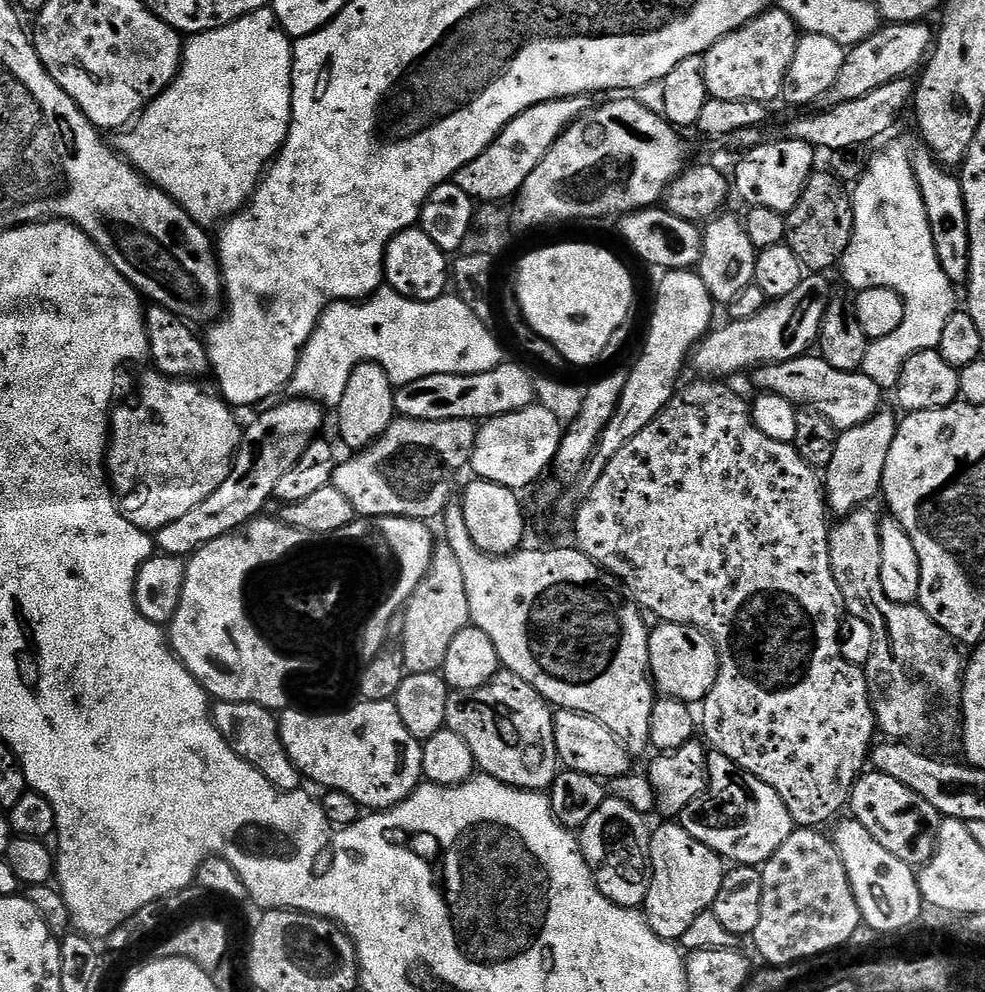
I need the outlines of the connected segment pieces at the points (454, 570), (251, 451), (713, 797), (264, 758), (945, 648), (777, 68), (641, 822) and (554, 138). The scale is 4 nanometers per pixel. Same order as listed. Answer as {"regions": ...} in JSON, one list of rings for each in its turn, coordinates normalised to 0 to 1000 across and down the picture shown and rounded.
{"regions":[[[[444,547],[438,571],[408,614],[410,642],[404,646],[404,652],[410,664],[411,678],[447,677],[453,667],[453,658],[461,648],[461,642],[470,633],[476,632],[478,624],[473,587],[469,587],[469,570],[455,547]]],[[[288,401],[280,406],[272,409],[277,409],[277,411],[269,410],[267,412],[269,415],[253,431],[251,428],[247,432],[244,451],[240,454],[236,473],[229,486],[225,486],[225,490],[221,490],[221,494],[217,498],[213,498],[213,502],[209,502],[209,506],[201,506],[201,510],[197,510],[197,514],[193,514],[193,518],[181,522],[181,526],[177,526],[173,530],[164,530],[161,536],[157,537],[157,551],[165,559],[184,563],[194,560],[196,556],[201,555],[205,548],[211,548],[217,542],[232,539],[247,532],[252,525],[261,523],[267,517],[264,515],[271,510],[272,503],[275,505],[279,501],[282,486],[290,479],[290,474],[294,474],[294,470],[298,470],[298,466],[303,466],[303,462],[307,462],[307,458],[311,458],[311,450],[315,450],[315,446],[326,439],[325,430],[329,427],[330,414],[320,403]]],[[[720,757],[718,775],[717,796],[696,813],[688,830],[709,849],[721,853],[721,857],[744,872],[775,872],[806,837],[798,808],[778,788],[741,768],[732,758]]],[[[219,708],[213,714],[215,726],[219,729],[220,736],[229,744],[229,748],[274,792],[278,792],[284,798],[303,798],[307,794],[307,783],[303,772],[294,768],[294,760],[290,760],[290,752],[286,752],[286,740],[284,739],[284,727],[281,719],[275,714],[268,714],[258,708]]],[[[878,510],[870,512],[868,516],[864,516],[862,520],[856,521],[852,526],[844,529],[841,538],[841,549],[843,550],[843,567],[845,568],[845,578],[847,579],[847,587],[851,587],[851,595],[857,600],[857,612],[860,620],[867,623],[875,623],[875,627],[879,627],[879,631],[883,631],[883,635],[887,635],[887,655],[883,659],[879,676],[881,679],[881,693],[885,695],[885,715],[889,721],[889,732],[894,739],[897,738],[903,747],[917,748],[927,752],[933,752],[938,756],[950,756],[946,754],[962,754],[966,749],[974,747],[977,742],[977,715],[975,712],[975,702],[979,698],[979,675],[981,672],[980,662],[975,662],[976,654],[964,639],[960,639],[960,635],[956,635],[956,631],[952,631],[952,627],[948,627],[948,623],[944,623],[944,619],[937,617],[930,609],[909,609],[904,607],[904,603],[899,603],[899,595],[895,595],[895,542],[893,541],[894,521],[889,521],[885,517],[884,511]]],[[[785,6],[779,12],[774,12],[761,22],[757,22],[749,30],[737,34],[721,50],[716,52],[715,74],[717,75],[717,91],[722,99],[733,99],[737,103],[770,103],[777,107],[783,106],[783,101],[791,102],[796,92],[798,71],[802,67],[802,58],[806,58],[806,50],[810,46],[813,33],[808,24],[791,6]]],[[[614,804],[611,813],[607,813],[607,817],[603,817],[599,829],[595,829],[595,833],[588,836],[587,839],[589,856],[595,865],[597,875],[601,879],[601,884],[607,893],[607,897],[615,905],[619,905],[619,909],[623,909],[632,915],[649,916],[658,900],[660,885],[662,884],[660,831],[658,830],[659,828],[655,823],[648,817],[644,817],[644,813],[638,813],[636,808],[630,806]]],[[[576,97],[565,101],[555,101],[546,107],[538,107],[530,115],[523,117],[515,127],[504,137],[504,142],[481,163],[469,167],[461,178],[461,184],[469,188],[473,196],[481,204],[488,207],[502,206],[505,204],[519,203],[527,195],[528,190],[542,175],[542,167],[554,159],[558,147],[566,143],[569,136],[578,129],[580,125],[598,112],[599,103],[597,97]]]]}

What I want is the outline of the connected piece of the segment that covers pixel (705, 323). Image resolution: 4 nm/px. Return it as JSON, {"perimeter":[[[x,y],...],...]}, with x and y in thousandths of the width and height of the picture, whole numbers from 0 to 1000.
{"perimeter":[[[695,272],[692,274],[675,273],[666,290],[666,303],[662,306],[662,320],[658,323],[658,340],[654,343],[654,352],[646,363],[646,368],[639,370],[635,392],[631,393],[630,403],[623,413],[622,420],[606,446],[602,457],[591,479],[594,489],[600,490],[615,474],[619,462],[672,417],[672,413],[681,405],[688,394],[686,382],[694,375],[694,367],[699,366],[701,360],[708,347],[719,338],[724,330],[723,310],[725,303],[721,292],[717,292],[717,284],[713,284],[710,273]]]}

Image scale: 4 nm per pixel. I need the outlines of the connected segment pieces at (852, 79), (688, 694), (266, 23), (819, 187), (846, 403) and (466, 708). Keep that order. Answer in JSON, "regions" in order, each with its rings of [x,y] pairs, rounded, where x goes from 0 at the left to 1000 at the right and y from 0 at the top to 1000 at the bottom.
{"regions":[[[[938,22],[933,24],[898,23],[883,38],[864,45],[857,53],[851,83],[847,83],[843,91],[839,91],[835,102],[836,108],[846,109],[847,106],[855,103],[867,103],[883,95],[883,91],[891,91],[891,87],[899,87],[899,83],[926,75],[922,73],[929,74],[939,64],[940,53],[948,44],[948,32],[947,29],[945,32],[942,26]]],[[[672,627],[659,636],[658,671],[665,697],[671,703],[693,706],[699,712],[715,707],[729,683],[729,659],[722,643],[713,635],[695,629]]],[[[275,7],[263,8],[253,16],[242,18],[221,30],[192,35],[185,48],[183,72],[180,73],[169,92],[160,95],[160,99],[156,99],[146,108],[145,113],[138,118],[133,128],[119,136],[122,138],[116,141],[118,152],[131,165],[135,165],[153,185],[158,186],[173,200],[177,200],[177,204],[181,204],[189,212],[189,216],[193,216],[198,226],[212,228],[211,226],[220,225],[219,227],[222,227],[239,214],[243,214],[255,202],[272,166],[276,164],[280,154],[290,143],[290,135],[294,131],[296,122],[296,45],[297,41],[280,21]]],[[[841,171],[832,172],[825,172],[823,179],[814,192],[814,200],[810,200],[810,208],[806,208],[806,212],[799,215],[800,227],[796,237],[802,252],[806,252],[810,264],[814,264],[814,268],[824,276],[837,276],[842,273],[840,270],[848,271],[852,267],[853,261],[859,256],[859,248],[863,248],[865,233],[867,232],[865,199],[862,191],[856,184],[853,184],[845,173]]],[[[817,357],[793,367],[778,367],[769,370],[762,379],[764,385],[772,390],[773,396],[793,399],[803,407],[830,413],[839,417],[839,421],[843,421],[843,425],[851,433],[871,429],[895,411],[895,392],[891,385],[879,381],[874,374],[851,373],[831,357]]],[[[515,675],[505,677],[504,681],[493,688],[493,692],[485,692],[485,696],[456,697],[453,708],[454,737],[465,740],[477,752],[477,760],[481,760],[483,773],[488,779],[514,792],[529,794],[535,798],[552,798],[559,795],[560,789],[571,777],[569,761],[562,748],[562,714],[556,707],[538,692],[538,688],[530,688],[526,679]]]]}

